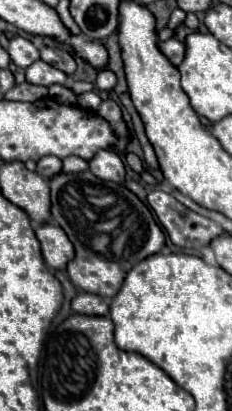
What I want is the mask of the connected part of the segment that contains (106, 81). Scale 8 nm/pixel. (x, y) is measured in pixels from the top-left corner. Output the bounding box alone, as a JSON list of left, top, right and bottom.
[95,69,117,91]

